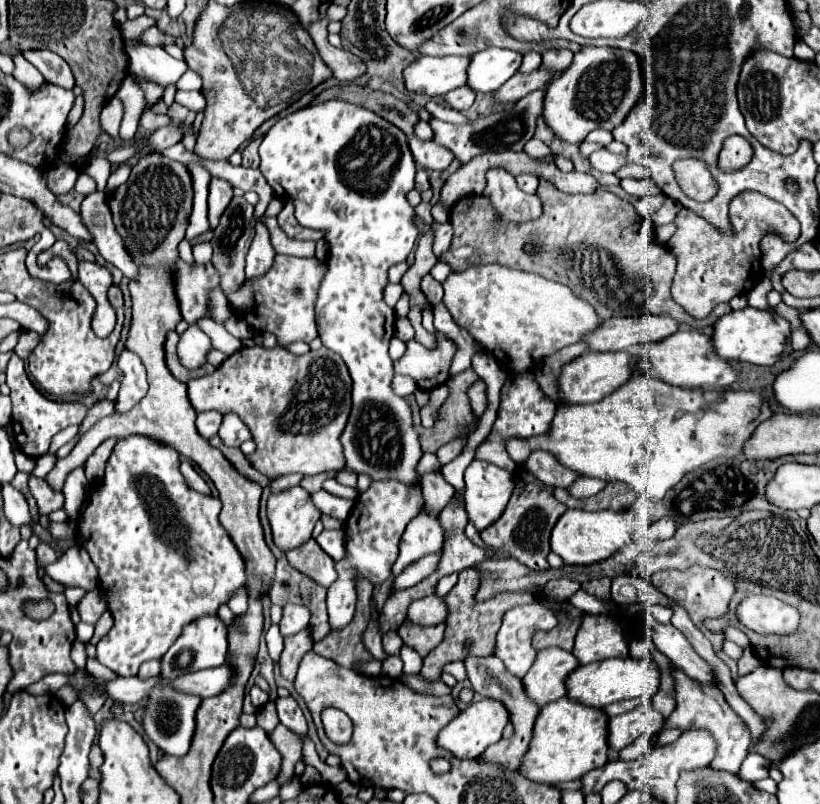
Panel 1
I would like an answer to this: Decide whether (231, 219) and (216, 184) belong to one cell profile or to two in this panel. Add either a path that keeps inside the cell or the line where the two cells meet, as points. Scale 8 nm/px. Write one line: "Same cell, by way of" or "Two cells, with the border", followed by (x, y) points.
Two cells, with the border (213, 230), (216, 227), (218, 227), (219, 220), (221, 219), (223, 212), (228, 208), (228, 205), (230, 204), (230, 201), (233, 199), (233, 197)

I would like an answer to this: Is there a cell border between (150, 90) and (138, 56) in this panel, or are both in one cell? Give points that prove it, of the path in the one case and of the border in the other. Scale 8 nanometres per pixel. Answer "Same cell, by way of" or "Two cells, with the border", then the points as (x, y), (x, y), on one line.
Two cells, with the border (131, 74), (135, 73), (136, 75), (138, 75), (139, 78), (143, 78), (144, 81), (157, 83), (159, 86), (162, 86), (164, 88)

